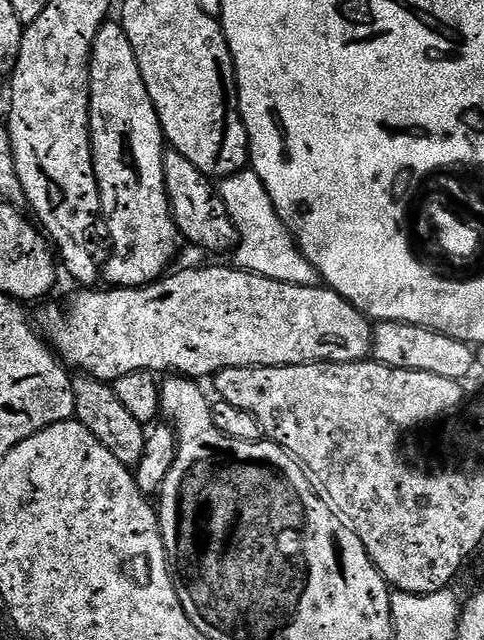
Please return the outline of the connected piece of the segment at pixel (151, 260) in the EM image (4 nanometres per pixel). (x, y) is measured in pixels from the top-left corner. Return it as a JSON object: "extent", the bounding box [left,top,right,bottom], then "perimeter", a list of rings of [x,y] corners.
{"extent":[89,21,179,288],"perimeter":[[[107,21],[102,25],[93,42],[93,52],[89,58],[89,143],[93,147],[93,168],[99,185],[101,215],[105,219],[107,239],[111,244],[103,268],[104,282],[109,282],[106,284],[110,288],[146,287],[149,283],[156,283],[174,266],[174,264],[172,265],[173,258],[177,255],[177,243],[179,244],[179,232],[169,208],[167,185],[163,177],[163,157],[167,150],[167,144],[165,135],[161,132],[161,122],[157,116],[157,110],[147,93],[147,85],[143,85],[143,73],[139,73],[139,61],[135,61],[135,49],[131,49],[131,41],[127,41],[127,33],[121,28],[120,22],[117,21]]]}

